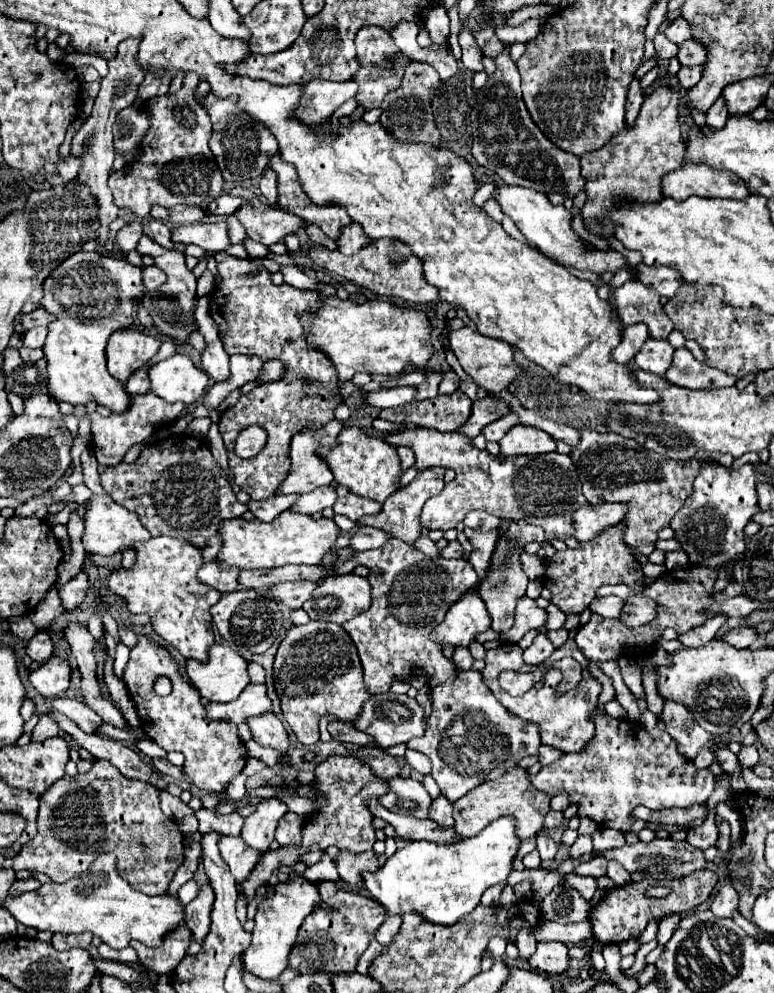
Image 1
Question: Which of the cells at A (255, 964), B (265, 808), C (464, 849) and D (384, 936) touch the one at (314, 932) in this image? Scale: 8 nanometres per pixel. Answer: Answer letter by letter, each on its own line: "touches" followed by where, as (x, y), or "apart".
A: touches (297, 935)
B: apart
C: touches (377, 902)
D: touches (378, 927)

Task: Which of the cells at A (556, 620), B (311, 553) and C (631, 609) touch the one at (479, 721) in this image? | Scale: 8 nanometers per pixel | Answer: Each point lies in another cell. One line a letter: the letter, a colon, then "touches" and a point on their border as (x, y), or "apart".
A: apart
B: touches (282, 566)
C: apart

